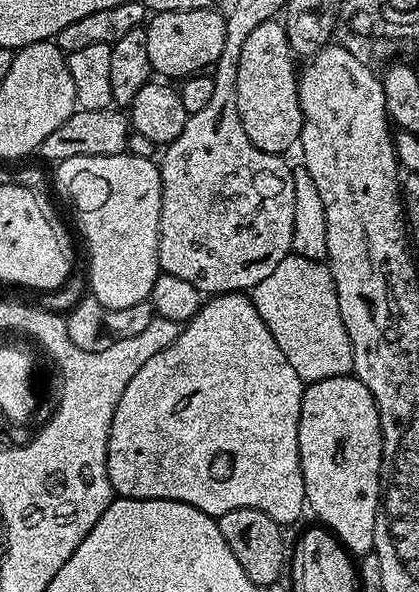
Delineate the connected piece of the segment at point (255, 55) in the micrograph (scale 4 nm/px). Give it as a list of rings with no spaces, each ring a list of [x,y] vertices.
[[[278,19],[261,22],[245,38],[245,46],[241,46],[241,58],[237,62],[237,114],[249,142],[266,152],[287,154],[299,143],[299,130],[303,125],[303,111],[299,106],[299,87],[297,85],[297,68],[294,68],[291,47],[287,41],[286,27]]]

